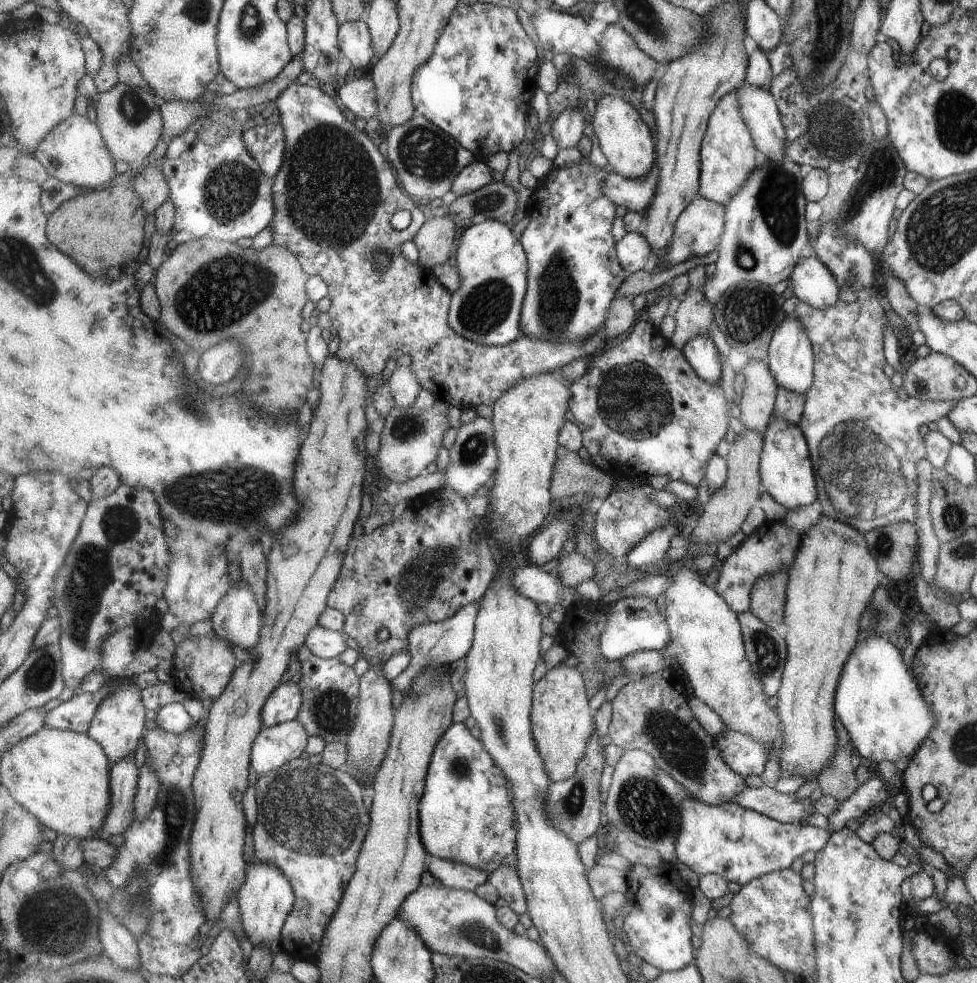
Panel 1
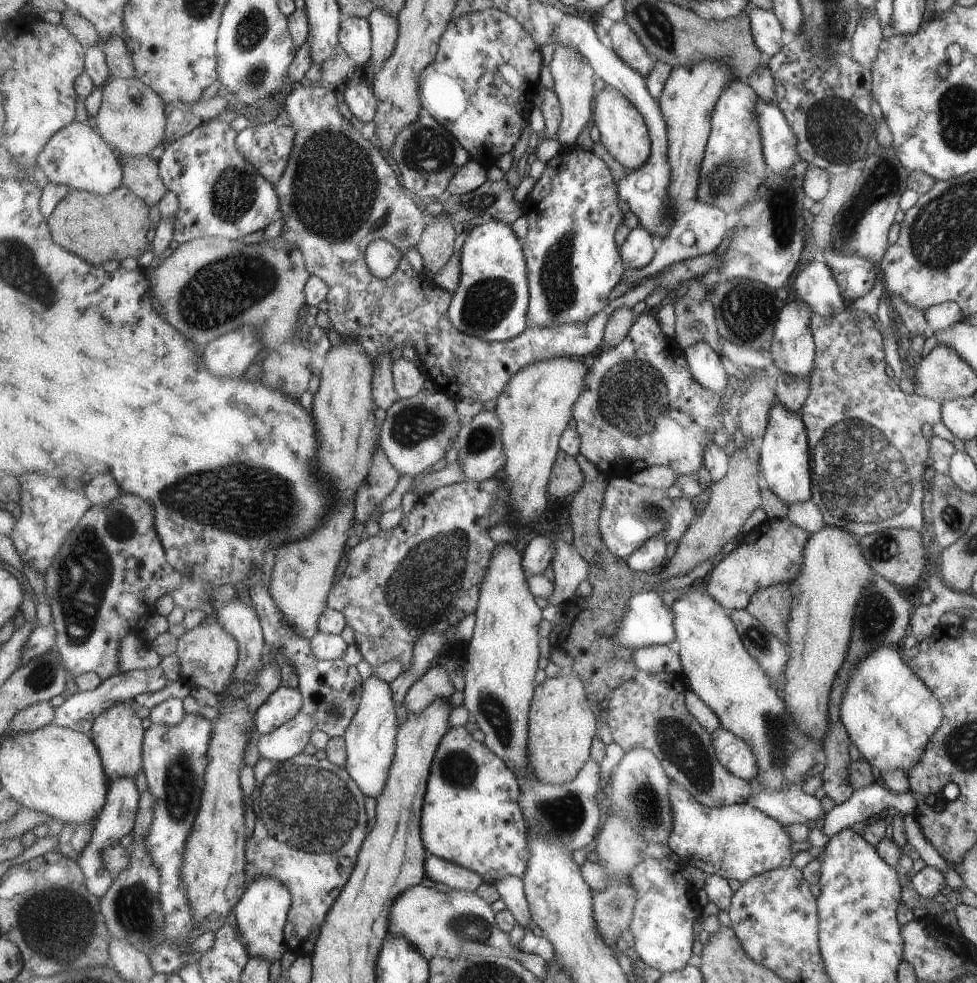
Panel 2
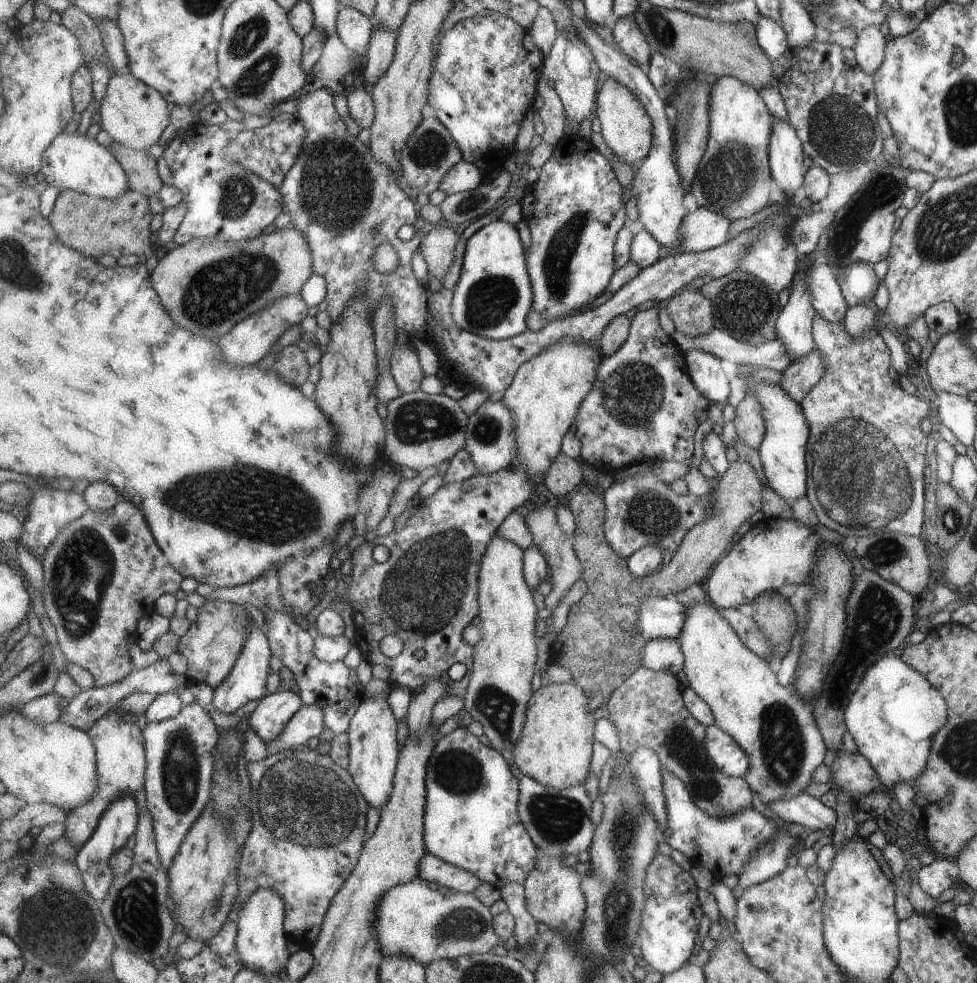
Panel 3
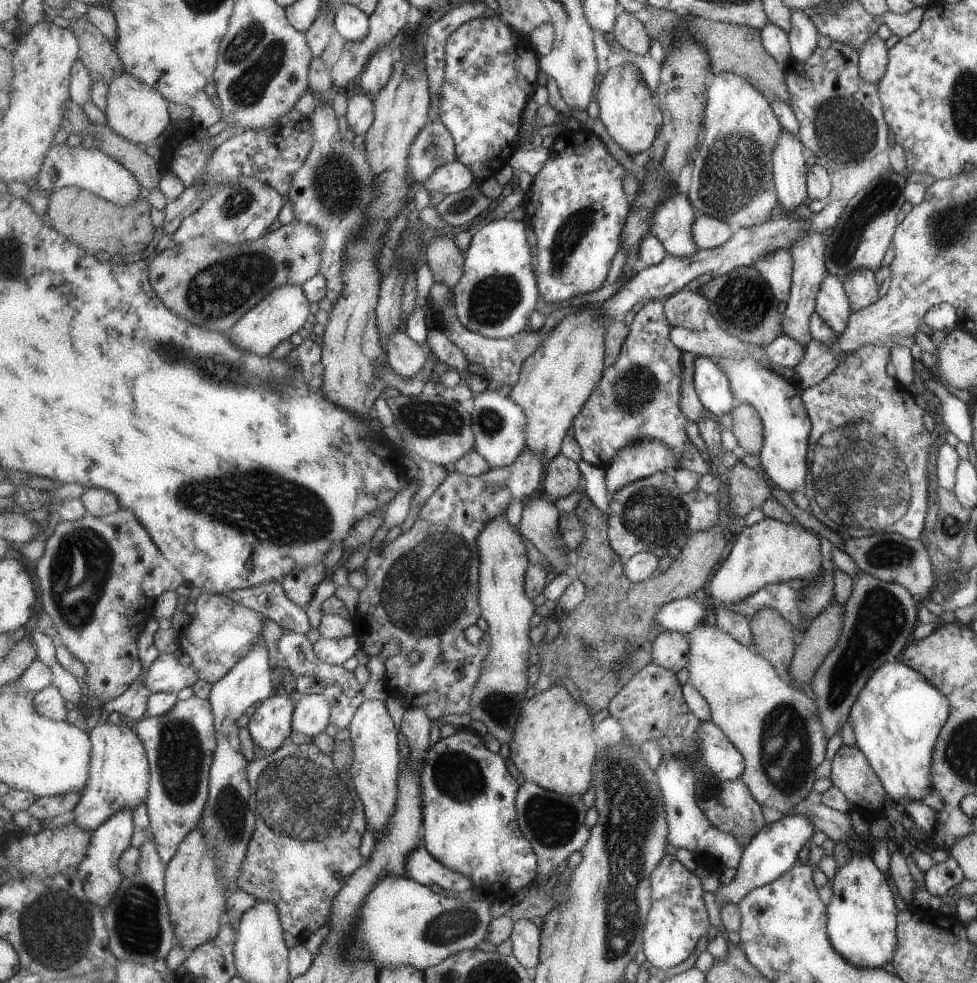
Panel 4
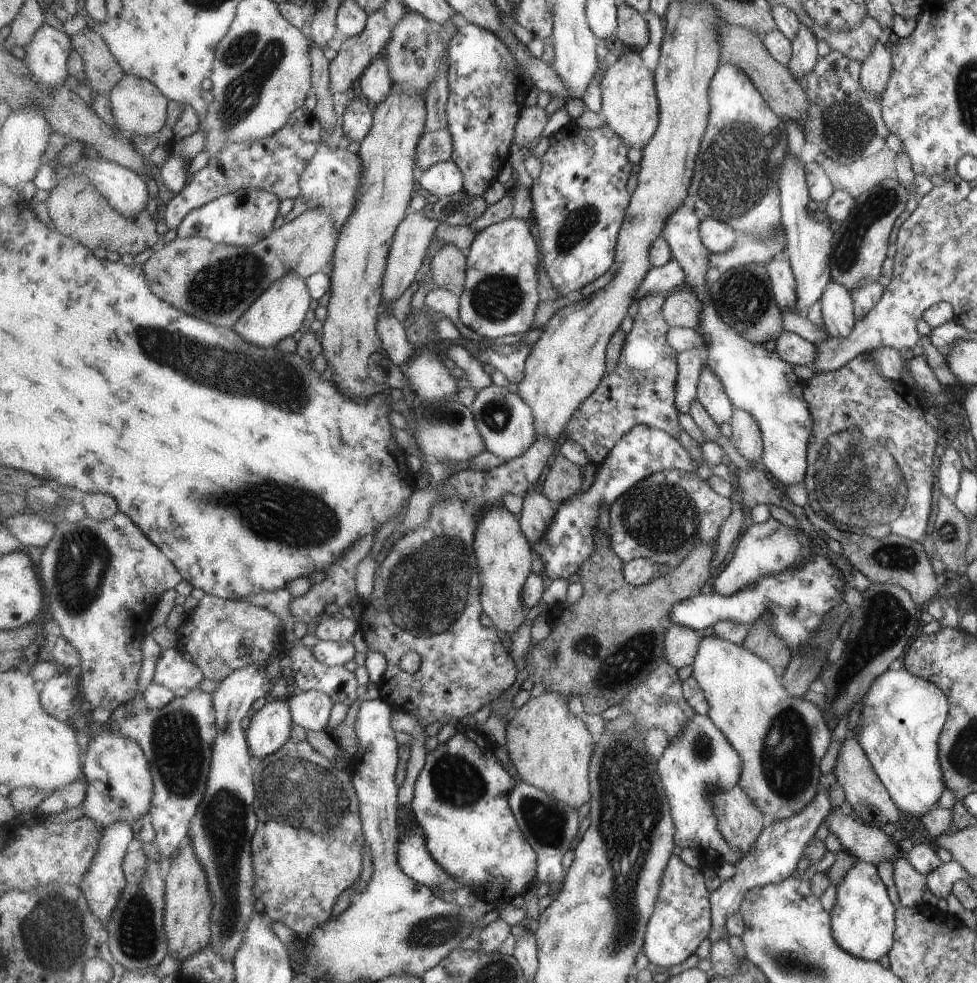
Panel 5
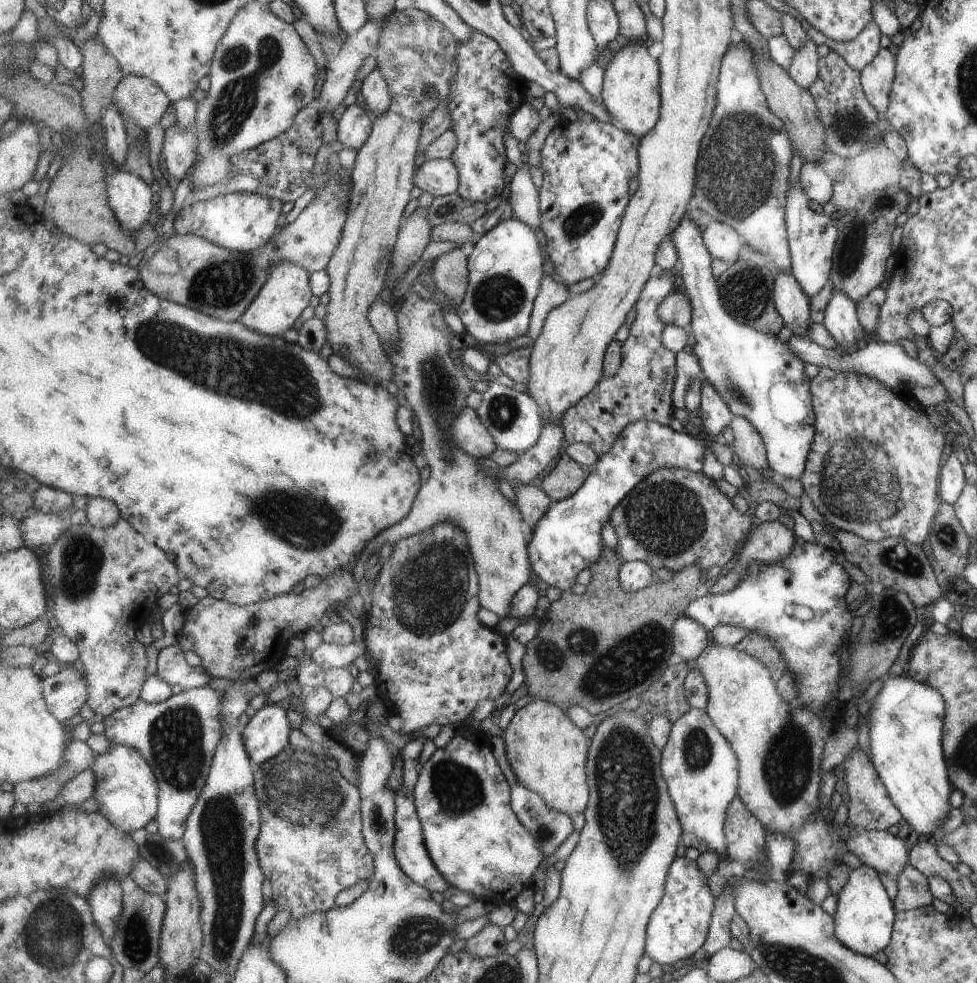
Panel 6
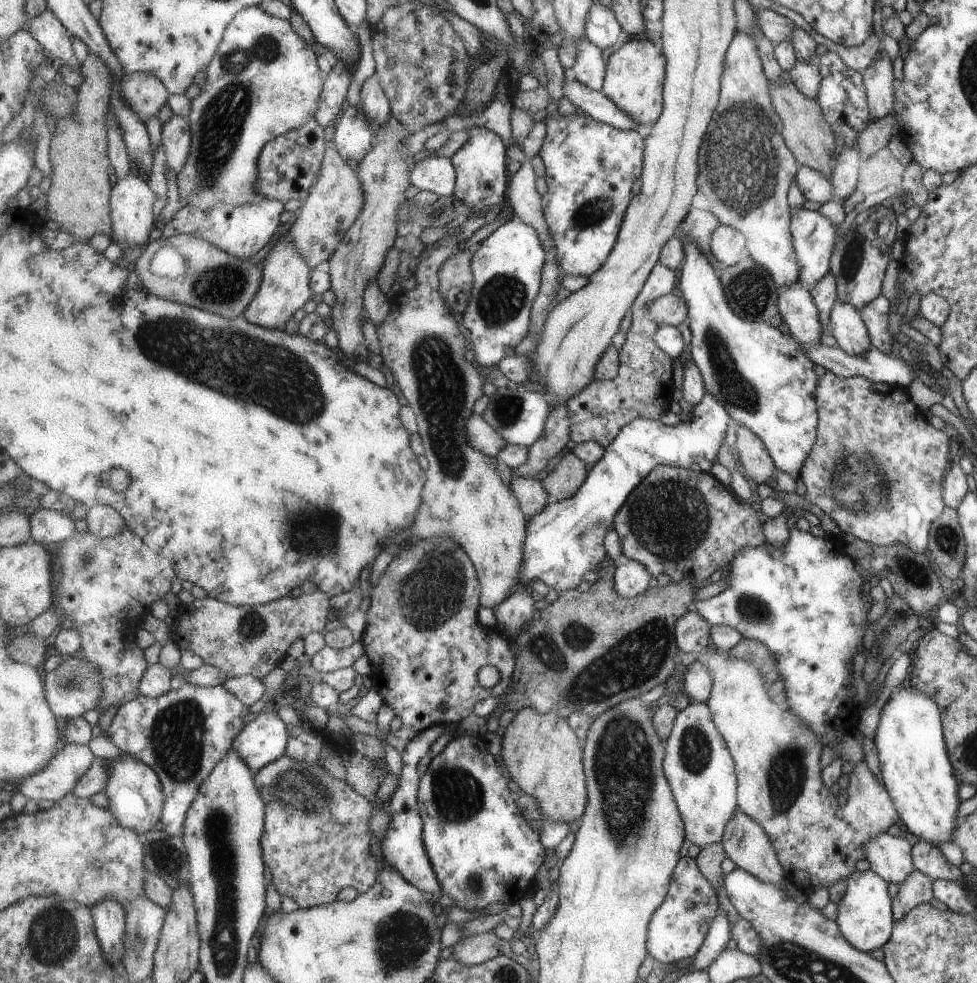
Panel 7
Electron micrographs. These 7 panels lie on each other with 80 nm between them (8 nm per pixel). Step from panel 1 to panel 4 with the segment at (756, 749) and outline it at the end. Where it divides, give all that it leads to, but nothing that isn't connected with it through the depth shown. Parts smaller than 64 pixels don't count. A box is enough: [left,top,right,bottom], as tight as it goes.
[696,721,746,781]

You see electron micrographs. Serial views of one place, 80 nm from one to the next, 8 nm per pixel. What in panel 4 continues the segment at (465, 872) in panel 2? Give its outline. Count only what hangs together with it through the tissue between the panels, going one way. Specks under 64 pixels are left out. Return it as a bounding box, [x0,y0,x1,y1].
[406,843,474,893]

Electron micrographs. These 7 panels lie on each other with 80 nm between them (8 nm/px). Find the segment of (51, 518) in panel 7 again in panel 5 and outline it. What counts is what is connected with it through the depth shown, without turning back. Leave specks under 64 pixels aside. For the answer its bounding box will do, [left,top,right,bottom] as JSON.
[1,512,57,547]

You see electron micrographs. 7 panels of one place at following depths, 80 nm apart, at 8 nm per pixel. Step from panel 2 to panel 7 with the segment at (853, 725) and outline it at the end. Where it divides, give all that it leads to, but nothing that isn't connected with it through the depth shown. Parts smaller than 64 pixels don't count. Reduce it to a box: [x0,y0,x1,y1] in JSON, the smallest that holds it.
[873,686,960,845]

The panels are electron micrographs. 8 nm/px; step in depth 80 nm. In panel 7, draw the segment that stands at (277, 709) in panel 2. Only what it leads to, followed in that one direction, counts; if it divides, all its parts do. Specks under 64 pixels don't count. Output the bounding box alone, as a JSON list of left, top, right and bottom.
[234,707,290,773]

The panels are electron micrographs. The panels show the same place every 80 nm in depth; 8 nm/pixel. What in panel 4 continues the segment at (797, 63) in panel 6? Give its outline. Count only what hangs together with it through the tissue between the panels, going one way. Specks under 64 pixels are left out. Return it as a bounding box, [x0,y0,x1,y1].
[787,10,819,63]

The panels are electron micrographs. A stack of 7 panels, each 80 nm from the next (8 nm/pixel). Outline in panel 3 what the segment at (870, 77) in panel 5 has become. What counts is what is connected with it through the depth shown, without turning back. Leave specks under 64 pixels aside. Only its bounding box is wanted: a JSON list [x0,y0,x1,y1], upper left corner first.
[853,25,885,75]

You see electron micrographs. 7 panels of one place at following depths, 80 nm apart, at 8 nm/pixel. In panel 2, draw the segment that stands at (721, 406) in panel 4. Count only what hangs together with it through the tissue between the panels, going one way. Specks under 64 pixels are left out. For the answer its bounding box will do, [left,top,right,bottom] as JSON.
[686,342,727,396]

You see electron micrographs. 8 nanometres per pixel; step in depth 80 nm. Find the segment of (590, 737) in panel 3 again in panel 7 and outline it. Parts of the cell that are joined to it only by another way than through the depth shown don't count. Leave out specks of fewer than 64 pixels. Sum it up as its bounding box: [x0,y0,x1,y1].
[501,706,589,824]

